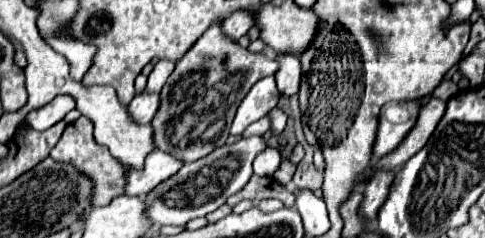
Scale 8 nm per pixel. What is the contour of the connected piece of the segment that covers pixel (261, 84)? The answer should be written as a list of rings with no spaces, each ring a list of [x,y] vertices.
[[[263,77],[253,85],[247,97],[241,101],[235,121],[231,125],[231,135],[241,135],[247,125],[265,117],[279,101],[279,91],[275,85],[275,77]]]

